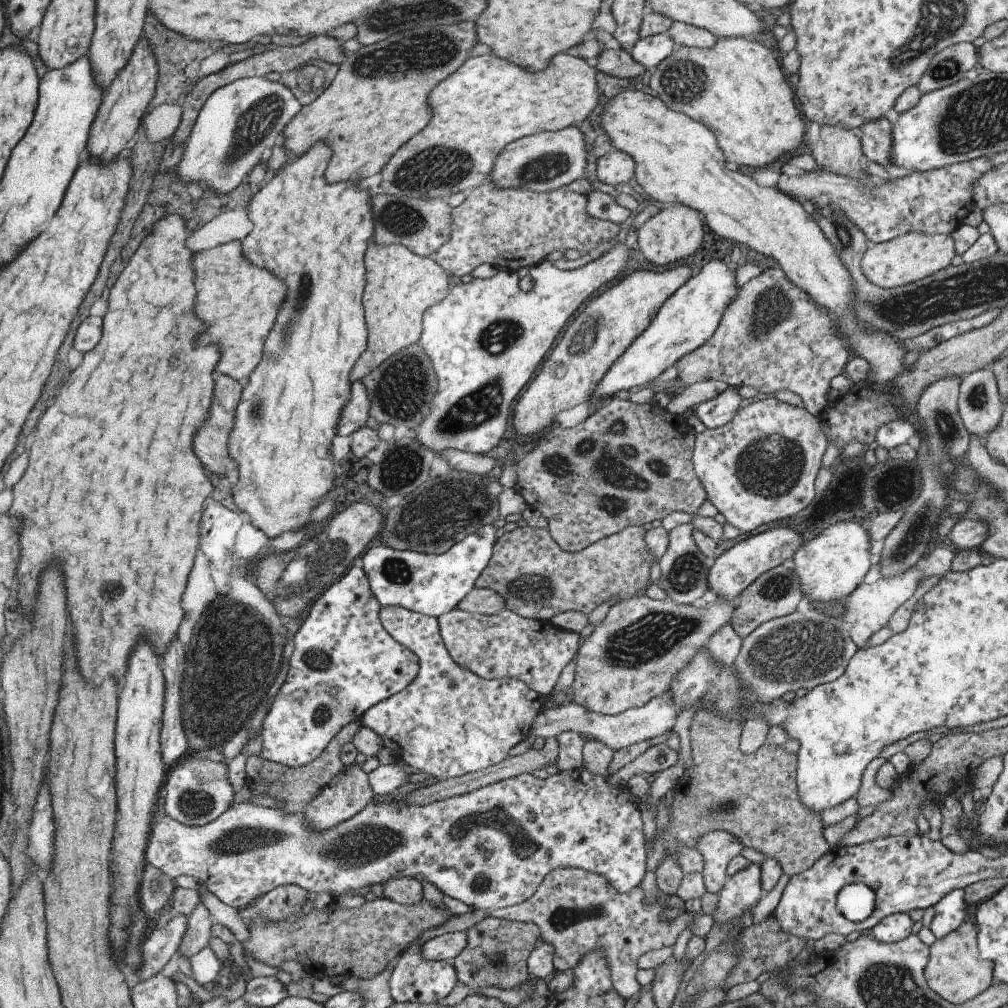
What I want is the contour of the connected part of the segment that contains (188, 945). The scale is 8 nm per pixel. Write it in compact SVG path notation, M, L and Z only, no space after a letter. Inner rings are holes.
M202 901L198 903L198 908L188 917L188 928L182 936L182 942L178 946L180 956L191 959L207 946L212 936L212 914L208 908L204 908Z

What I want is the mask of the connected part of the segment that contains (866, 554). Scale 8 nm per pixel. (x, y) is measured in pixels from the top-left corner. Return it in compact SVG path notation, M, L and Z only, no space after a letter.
M854 520L838 522L796 551L792 570L798 574L802 596L808 598L810 604L843 600L861 585L870 568L871 542L866 525L867 523L860 525Z

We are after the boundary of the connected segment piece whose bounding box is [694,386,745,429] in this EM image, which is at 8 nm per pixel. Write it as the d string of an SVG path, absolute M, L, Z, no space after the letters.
M728 386L716 398L699 404L694 411L696 422L701 422L706 429L714 429L728 424L745 403L737 390L737 388Z

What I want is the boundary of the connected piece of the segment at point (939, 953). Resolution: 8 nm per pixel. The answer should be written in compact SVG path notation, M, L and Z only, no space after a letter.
M965 919L954 932L936 938L929 946L929 960L925 968L926 982L938 996L958 1006L988 990L994 983L994 963L979 956L977 925Z

